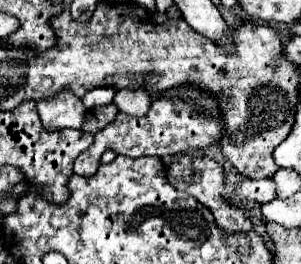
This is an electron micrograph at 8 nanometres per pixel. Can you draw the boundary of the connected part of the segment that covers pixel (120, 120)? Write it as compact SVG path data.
M158 98L156 102L152 102L146 116L132 118L120 112L114 122L110 122L104 130L96 132L94 144L74 160L74 172L80 176L96 174L96 168L100 166L100 158L106 152L106 148L108 150L112 148L114 152L130 158L140 158L140 156L164 158L164 156L186 154L186 150L202 150L212 142L218 142L220 136L224 136L222 118L210 118L210 116L198 114L196 108L192 108L190 104L184 104L182 100Z

